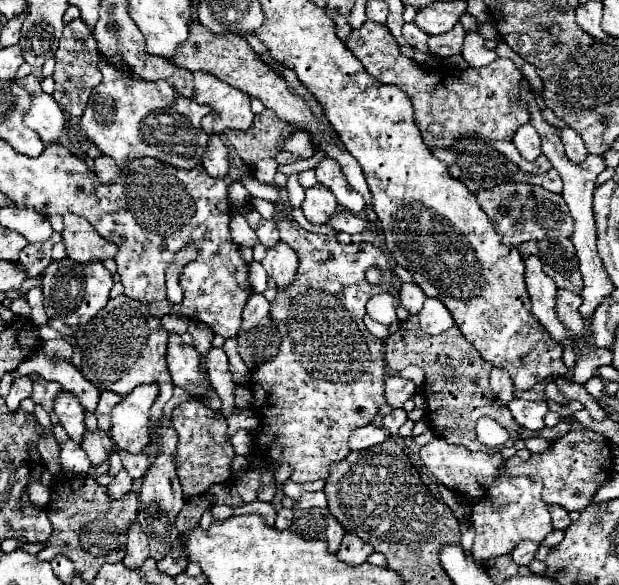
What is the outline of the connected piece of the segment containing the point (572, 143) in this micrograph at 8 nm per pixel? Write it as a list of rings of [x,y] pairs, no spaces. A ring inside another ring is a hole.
[[[554,126],[556,134],[560,136],[564,148],[566,148],[566,156],[572,160],[572,162],[582,162],[588,152],[584,148],[584,142],[582,138],[576,134],[576,130],[572,130],[570,126]]]

